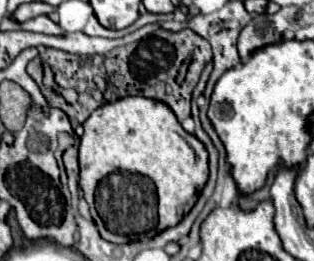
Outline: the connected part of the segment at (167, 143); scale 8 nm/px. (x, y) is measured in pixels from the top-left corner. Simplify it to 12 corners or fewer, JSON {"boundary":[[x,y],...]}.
{"boundary":[[167,104],[83,126],[79,184],[113,242],[183,220],[209,178]]}

